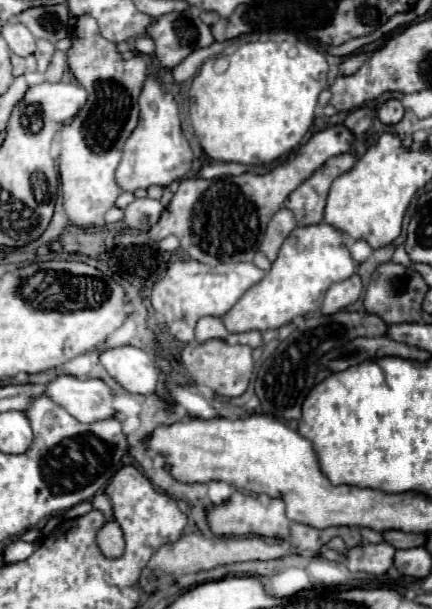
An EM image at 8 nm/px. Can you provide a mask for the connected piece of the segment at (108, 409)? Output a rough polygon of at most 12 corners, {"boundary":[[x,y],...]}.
{"boundary":[[55,377],[45,395],[81,423],[111,419],[99,379]]}

